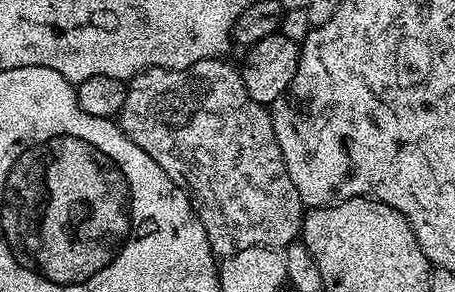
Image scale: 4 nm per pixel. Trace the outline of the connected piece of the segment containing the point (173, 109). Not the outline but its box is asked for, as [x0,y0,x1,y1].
[120,58,304,258]

